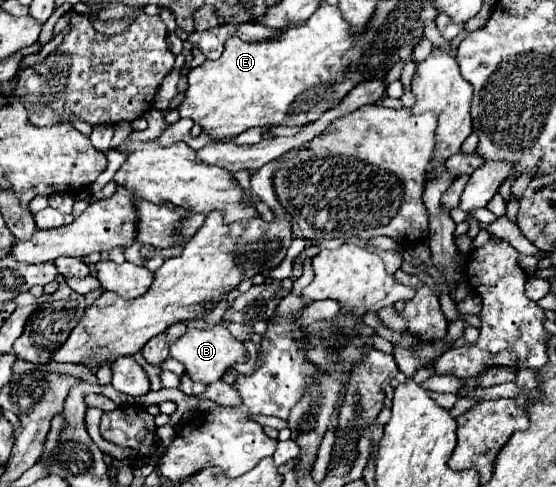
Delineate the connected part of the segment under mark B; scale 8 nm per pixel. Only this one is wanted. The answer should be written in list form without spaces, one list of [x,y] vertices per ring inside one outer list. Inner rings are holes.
[[[222,324],[210,328],[210,330],[192,330],[188,334],[184,334],[180,340],[176,340],[170,346],[172,358],[180,360],[186,366],[186,374],[194,380],[194,382],[202,382],[202,384],[212,384],[222,380],[222,376],[234,368],[238,362],[246,362],[246,348],[242,342],[238,342],[230,330]]]

